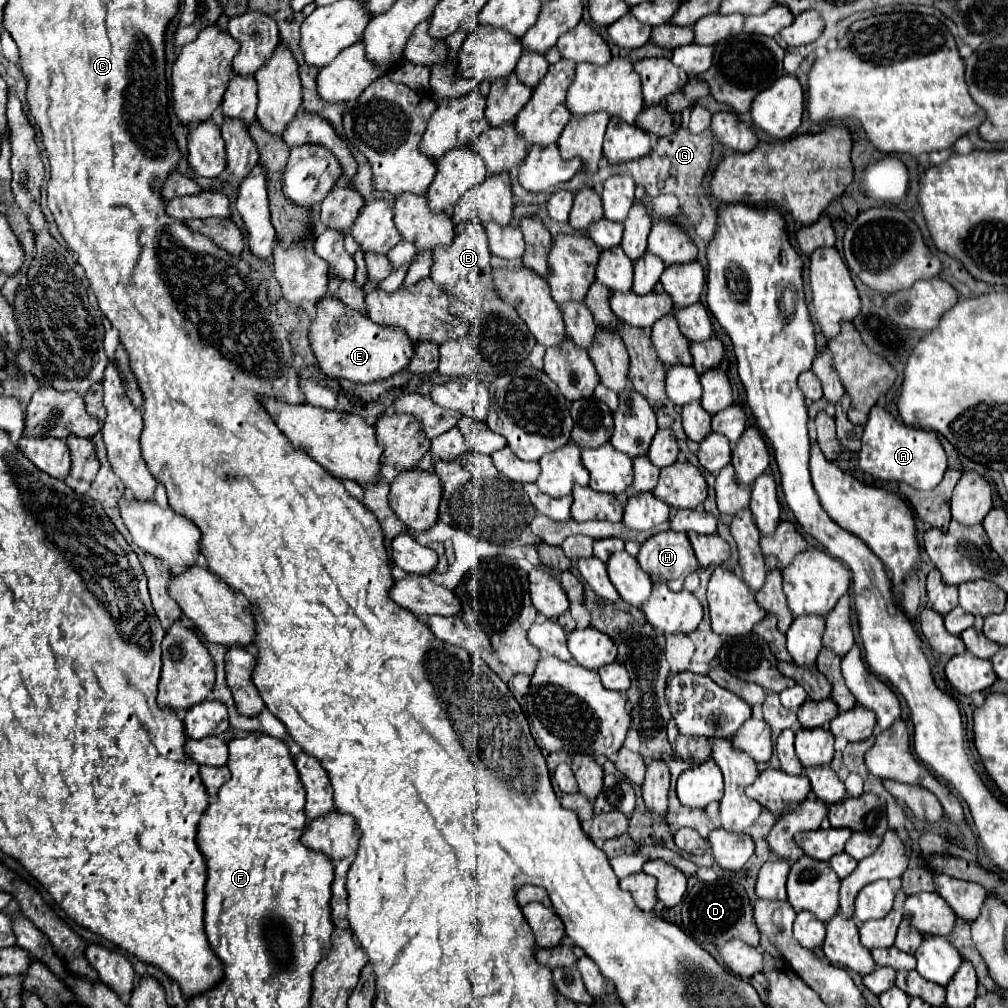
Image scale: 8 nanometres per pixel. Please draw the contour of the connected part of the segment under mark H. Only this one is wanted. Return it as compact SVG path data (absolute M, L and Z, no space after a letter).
M673 530L649 538L641 546L637 560L653 582L663 584L669 584L679 576L687 576L697 568L697 558L687 540L687 534Z

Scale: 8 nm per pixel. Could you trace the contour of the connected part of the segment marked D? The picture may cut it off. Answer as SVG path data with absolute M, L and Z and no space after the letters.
M719 880L713 884L695 884L681 906L683 930L693 936L699 944L721 946L733 938L739 938L751 946L759 946L759 932L753 920L753 908L747 898L747 892L741 884L733 880Z

